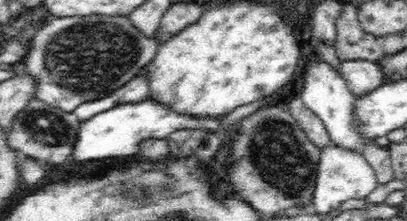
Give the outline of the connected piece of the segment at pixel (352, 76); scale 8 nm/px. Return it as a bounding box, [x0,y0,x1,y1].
[340,61,383,97]

